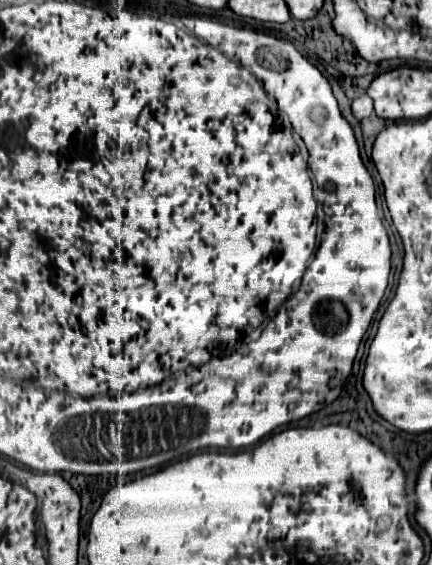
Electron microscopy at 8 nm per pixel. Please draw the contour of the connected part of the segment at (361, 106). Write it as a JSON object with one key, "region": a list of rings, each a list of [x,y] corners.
{"region":[[[362,95],[358,99],[352,101],[352,115],[356,119],[364,119],[364,117],[370,117],[372,115],[372,99],[368,95]]]}

